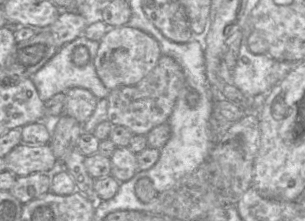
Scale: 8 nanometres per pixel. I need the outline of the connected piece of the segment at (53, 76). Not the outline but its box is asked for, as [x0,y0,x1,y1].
[30,35,110,133]

